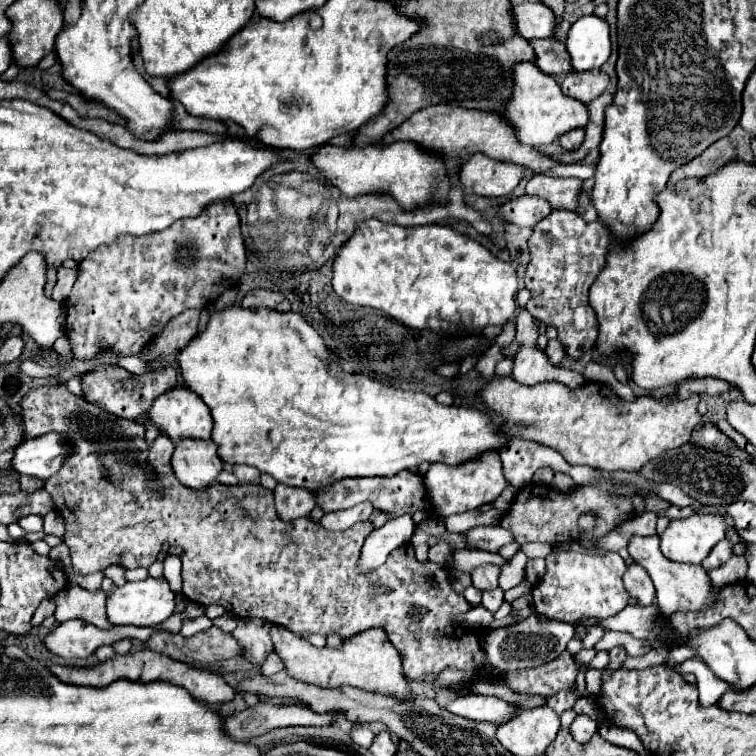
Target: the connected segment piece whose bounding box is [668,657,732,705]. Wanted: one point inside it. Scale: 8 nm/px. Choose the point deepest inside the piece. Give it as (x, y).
(710, 687)

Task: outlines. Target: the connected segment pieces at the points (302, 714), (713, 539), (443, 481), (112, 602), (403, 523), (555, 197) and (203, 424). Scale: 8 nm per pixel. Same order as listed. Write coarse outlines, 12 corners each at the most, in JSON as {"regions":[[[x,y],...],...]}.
{"regions":[[[258,701],[224,725],[238,741],[288,725],[328,725],[302,705]],[[722,513],[670,521],[660,535],[664,557],[702,563],[726,539]],[[496,451],[424,475],[434,513],[496,501],[506,479]],[[166,579],[116,587],[110,623],[150,627],[176,609]],[[412,515],[374,529],[360,553],[360,571],[380,567],[410,543]],[[536,175],[526,195],[552,209],[576,211],[578,179]],[[186,387],[148,413],[172,441],[210,439],[208,405]]]}

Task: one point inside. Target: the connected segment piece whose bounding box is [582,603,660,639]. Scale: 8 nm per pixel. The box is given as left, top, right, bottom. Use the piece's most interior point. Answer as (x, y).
(637, 620)

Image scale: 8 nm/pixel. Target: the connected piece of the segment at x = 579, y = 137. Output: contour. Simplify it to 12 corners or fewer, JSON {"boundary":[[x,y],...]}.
{"boundary":[[574,129],[560,137],[566,151],[574,151],[584,143],[584,129]]}

